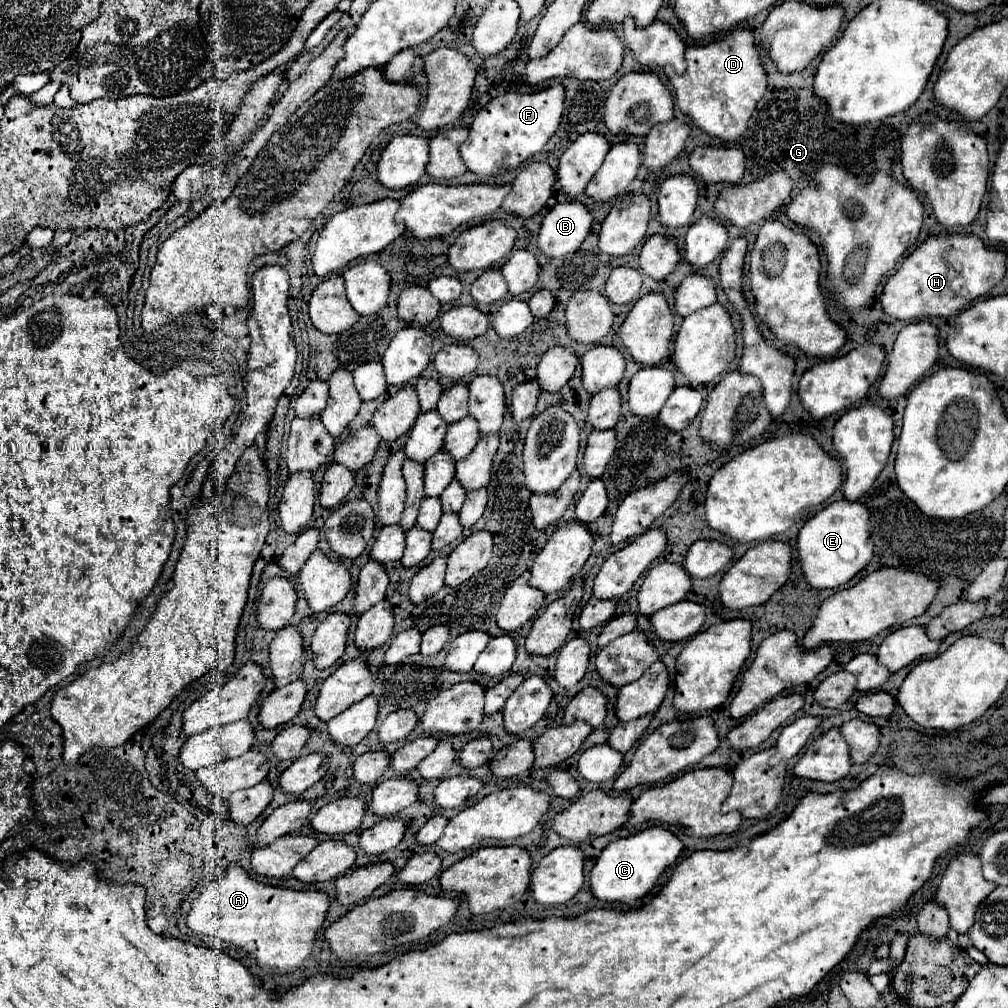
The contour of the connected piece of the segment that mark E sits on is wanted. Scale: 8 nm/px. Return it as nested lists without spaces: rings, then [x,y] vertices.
[[[832,502],[814,514],[798,532],[796,540],[798,564],[806,584],[814,590],[840,588],[854,578],[872,558],[874,542],[870,530],[870,514],[860,502]]]

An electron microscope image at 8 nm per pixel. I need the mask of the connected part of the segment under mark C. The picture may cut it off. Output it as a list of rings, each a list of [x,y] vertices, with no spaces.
[[[646,828],[628,838],[614,840],[602,850],[590,872],[590,894],[596,900],[612,902],[620,908],[632,908],[658,886],[664,872],[674,866],[680,850],[682,842],[664,828]]]

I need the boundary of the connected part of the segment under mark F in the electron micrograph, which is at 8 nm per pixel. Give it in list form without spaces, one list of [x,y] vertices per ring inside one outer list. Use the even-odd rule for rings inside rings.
[[[552,84],[536,94],[508,92],[490,100],[474,118],[466,142],[460,146],[460,156],[468,172],[480,180],[496,178],[506,170],[518,168],[524,160],[536,156],[552,138],[564,110],[564,86]]]

